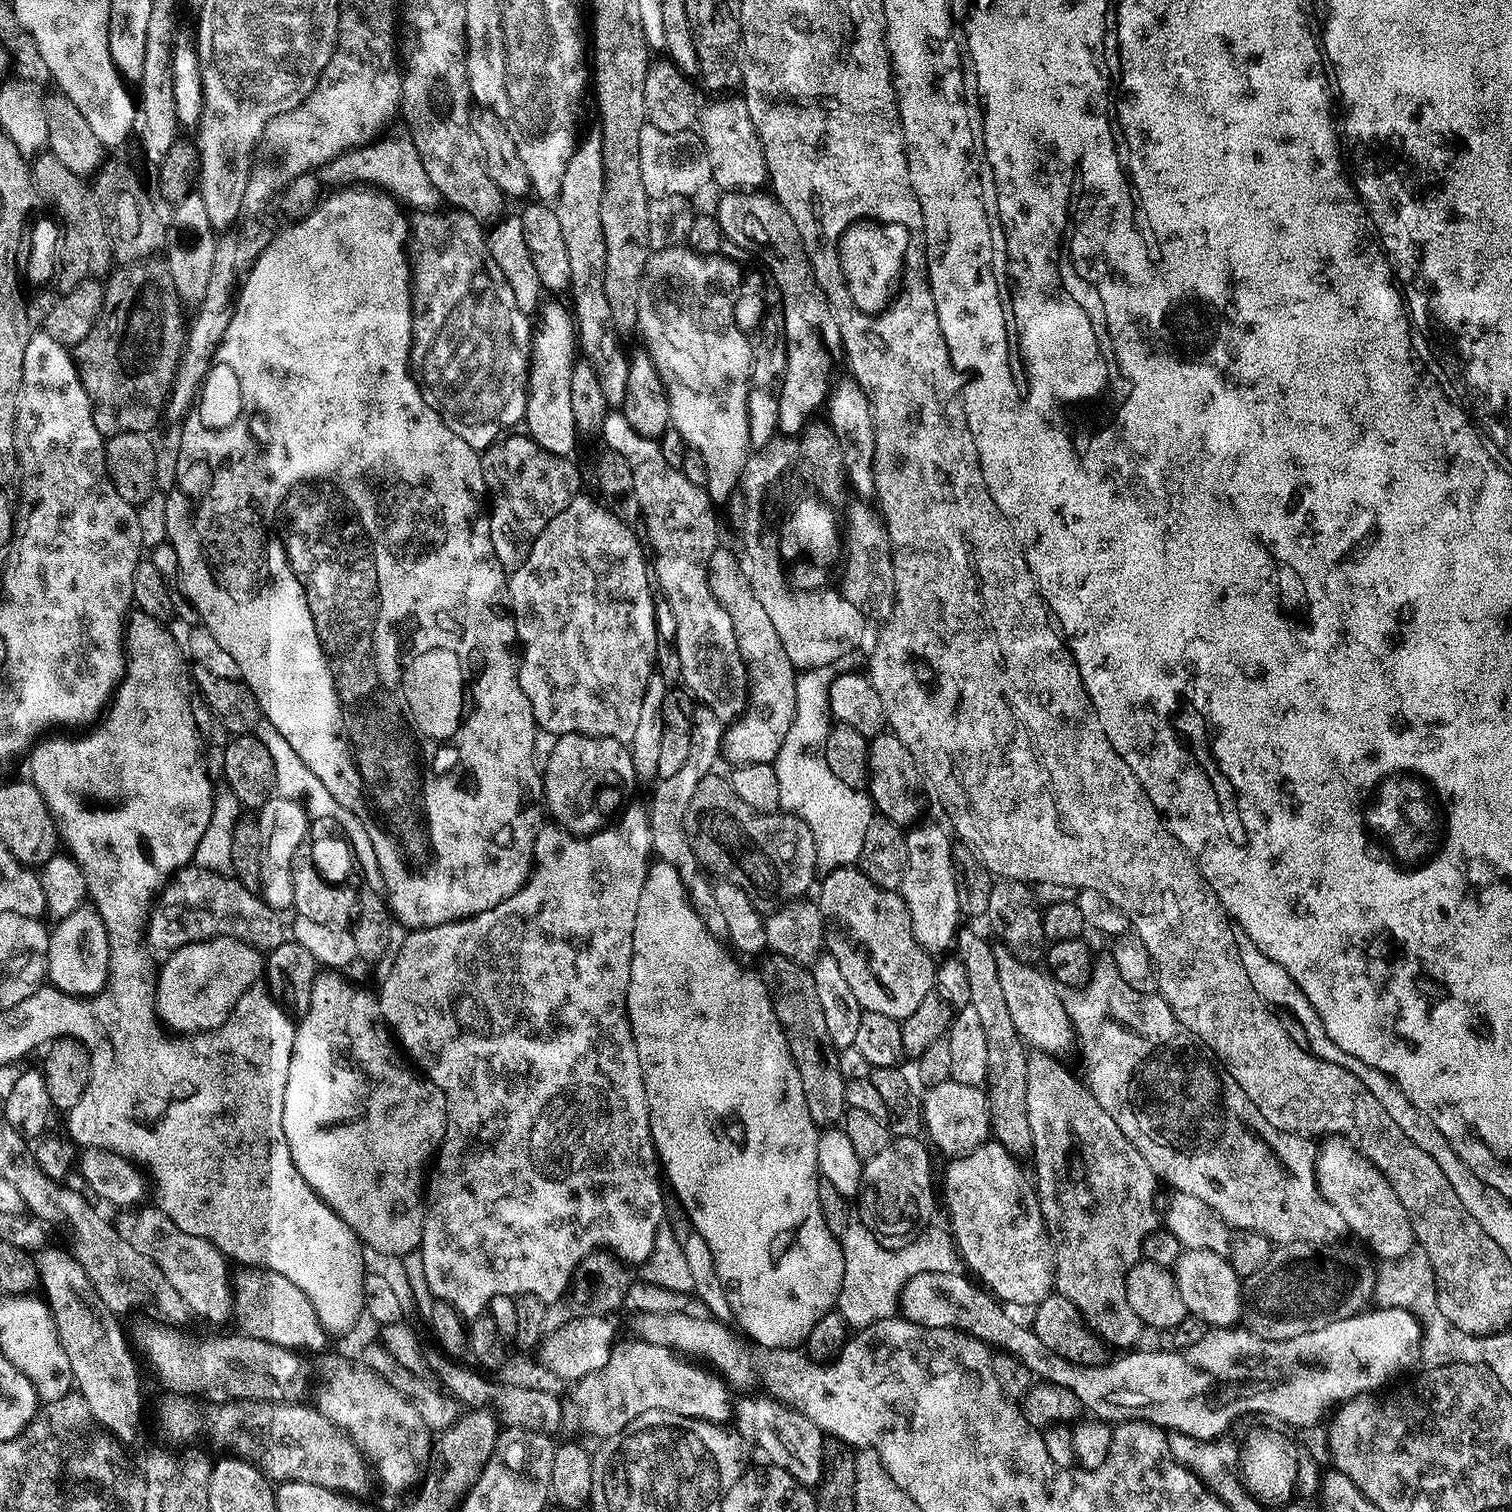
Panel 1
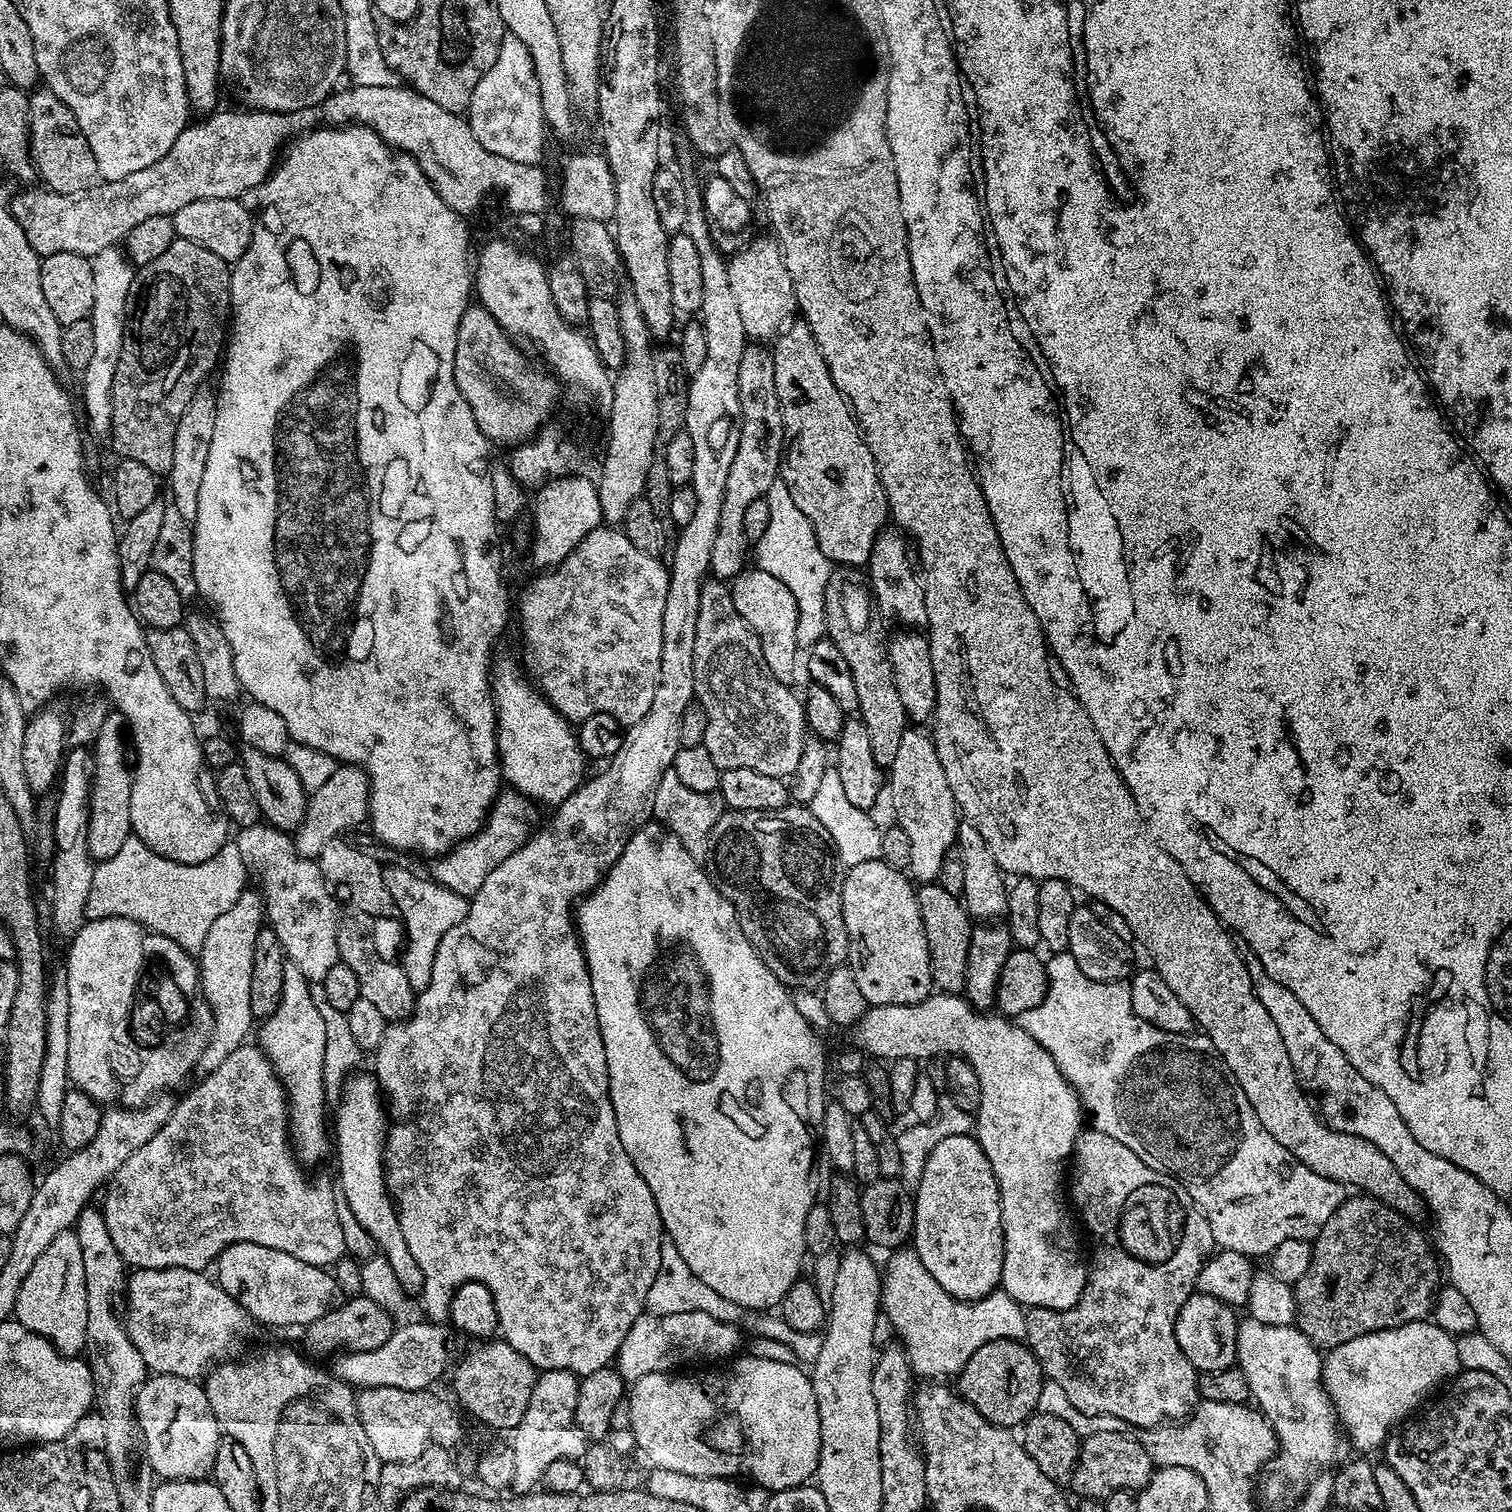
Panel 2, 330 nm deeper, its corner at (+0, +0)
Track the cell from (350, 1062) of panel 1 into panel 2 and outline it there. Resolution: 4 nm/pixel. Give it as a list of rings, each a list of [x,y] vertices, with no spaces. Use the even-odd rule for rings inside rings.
[[[353,1075],[345,1083],[343,1097],[338,1104],[340,1110],[336,1128],[334,1124],[334,1156],[336,1152],[336,1164],[340,1167],[338,1188],[344,1192],[350,1210],[367,1234],[370,1234],[375,1247],[390,1262],[398,1282],[402,1282],[402,1290],[419,1297],[424,1290],[424,1275],[418,1262],[414,1262],[414,1254],[410,1254],[410,1246],[406,1246],[406,1238],[402,1238],[400,1217],[396,1214],[391,1194],[386,1191],[384,1149],[388,1142],[390,1116],[375,1075],[358,1075]]]

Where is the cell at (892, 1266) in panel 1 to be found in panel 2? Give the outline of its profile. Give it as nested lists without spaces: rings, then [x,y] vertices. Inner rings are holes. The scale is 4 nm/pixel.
[[[908,1246],[893,1251],[888,1269],[882,1272],[882,1312],[897,1332],[913,1373],[924,1378],[948,1378],[970,1362],[974,1350],[995,1340],[1023,1341],[1026,1334],[1025,1309],[1010,1294],[997,1290],[980,1300],[956,1300],[922,1266],[922,1258]]]

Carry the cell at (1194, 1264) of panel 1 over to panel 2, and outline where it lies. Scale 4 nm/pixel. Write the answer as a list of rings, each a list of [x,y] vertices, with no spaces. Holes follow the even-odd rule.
[[[1244,1318],[1238,1326],[1236,1364],[1245,1375],[1251,1399],[1271,1422],[1278,1441],[1276,1455],[1258,1477],[1259,1503],[1268,1508],[1295,1509],[1305,1495],[1311,1472],[1331,1464],[1343,1465],[1350,1453],[1349,1441],[1338,1427],[1336,1407],[1324,1391],[1321,1349],[1293,1325],[1266,1326],[1266,1322]]]

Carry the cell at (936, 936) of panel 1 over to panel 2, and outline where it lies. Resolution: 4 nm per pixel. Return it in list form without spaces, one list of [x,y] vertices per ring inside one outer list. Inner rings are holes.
[[[916,728],[904,730],[901,745],[898,746],[897,757],[888,769],[888,792],[892,794],[892,804],[896,807],[898,826],[906,830],[910,837],[910,876],[916,882],[932,882],[937,879],[942,870],[942,862],[953,851],[956,842],[956,829],[958,827],[958,805],[953,797],[946,779],[946,772],[931,737],[924,731],[918,732]]]

